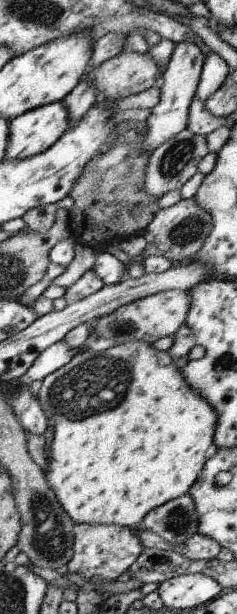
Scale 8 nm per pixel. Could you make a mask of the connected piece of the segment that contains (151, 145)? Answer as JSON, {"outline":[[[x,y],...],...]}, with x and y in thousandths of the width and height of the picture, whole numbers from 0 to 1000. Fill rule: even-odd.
{"outline":[[[755,70],[743,73],[671,137],[679,145],[675,166],[641,176],[633,189],[612,197],[620,218],[599,231],[608,246],[646,249],[684,235],[717,230],[789,208],[806,164],[823,160],[865,98],[865,90],[823,70]]]}

